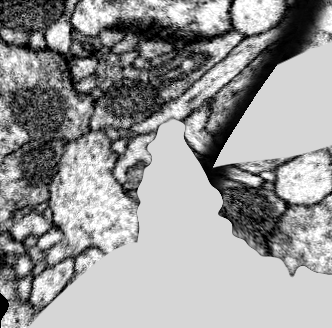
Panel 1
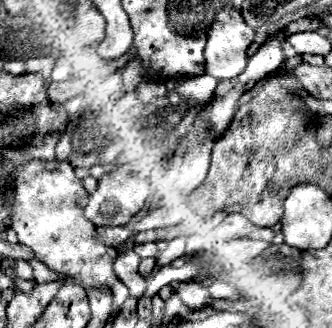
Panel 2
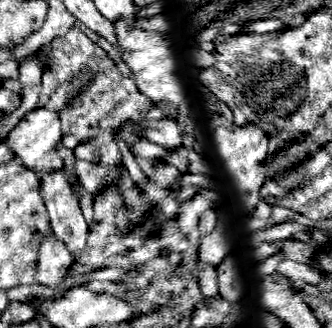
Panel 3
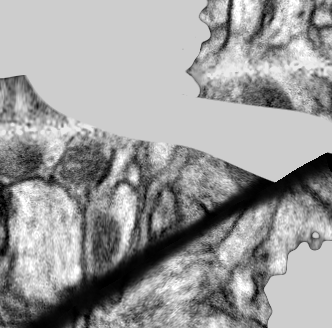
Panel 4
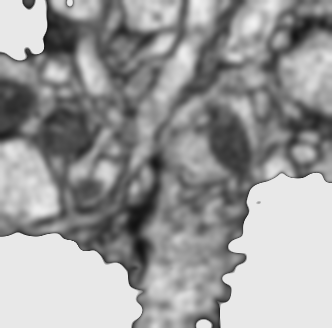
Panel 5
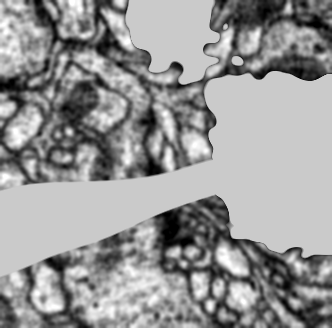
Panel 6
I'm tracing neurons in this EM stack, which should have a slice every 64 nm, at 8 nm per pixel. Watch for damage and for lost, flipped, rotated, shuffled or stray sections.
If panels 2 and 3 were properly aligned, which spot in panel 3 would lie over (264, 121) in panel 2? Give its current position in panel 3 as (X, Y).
(86, 61)

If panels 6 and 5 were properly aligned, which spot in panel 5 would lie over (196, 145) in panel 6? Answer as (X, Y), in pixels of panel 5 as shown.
(108, 170)

